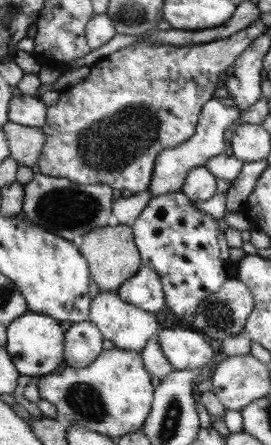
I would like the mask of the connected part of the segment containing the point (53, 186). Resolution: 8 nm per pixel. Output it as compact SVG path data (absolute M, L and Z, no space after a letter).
M35 173L32 179L23 185L22 214L29 222L36 223L61 238L68 239L73 246L79 247L82 236L92 229L105 227L111 209L111 187L105 183L81 184L67 178L53 178Z

